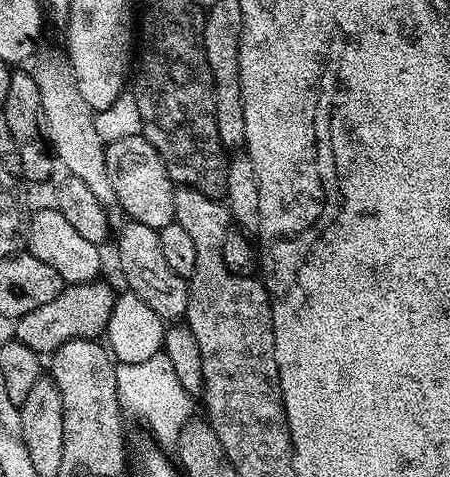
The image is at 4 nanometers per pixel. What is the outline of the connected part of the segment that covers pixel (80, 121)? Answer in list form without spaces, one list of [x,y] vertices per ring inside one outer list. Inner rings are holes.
[[[62,50],[42,51],[34,56],[33,74],[37,81],[37,89],[41,89],[43,122],[47,128],[47,140],[51,142],[51,150],[67,175],[81,177],[81,181],[85,181],[85,185],[97,196],[97,201],[101,201],[103,207],[114,208],[116,201],[113,181],[109,181],[105,165],[107,148],[103,139],[97,137],[95,112],[91,110],[85,97],[81,97],[81,89],[77,89],[71,60],[66,54]]]

